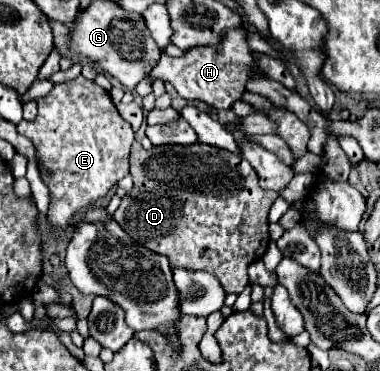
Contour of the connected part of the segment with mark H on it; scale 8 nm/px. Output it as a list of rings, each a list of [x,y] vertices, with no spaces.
[[[240,27],[240,31],[230,31],[224,37],[220,51],[212,51],[212,47],[196,47],[196,51],[186,51],[184,57],[168,57],[162,53],[158,65],[137,84],[135,89],[139,96],[145,97],[152,92],[152,80],[159,78],[170,81],[178,95],[188,101],[204,101],[212,107],[230,109],[230,105],[244,93],[250,65],[254,65],[252,49],[246,45],[246,29]]]

